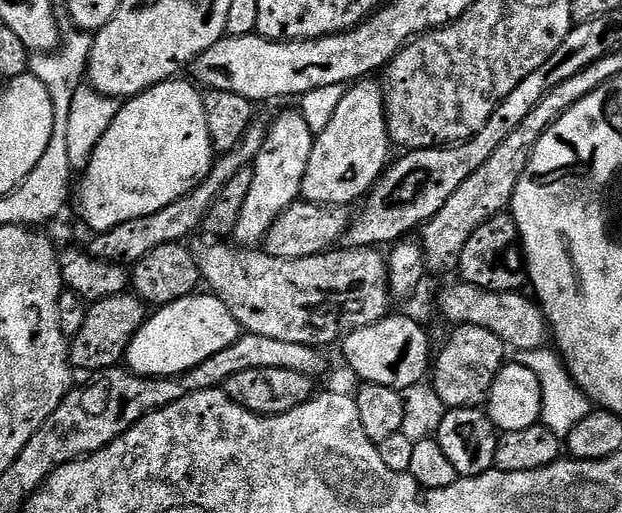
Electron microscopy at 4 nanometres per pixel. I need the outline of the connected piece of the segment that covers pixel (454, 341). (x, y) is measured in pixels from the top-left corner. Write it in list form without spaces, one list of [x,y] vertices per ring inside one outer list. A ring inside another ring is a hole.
[[[458,326],[451,332],[453,334],[449,336],[448,343],[441,350],[438,350],[435,355],[434,369],[430,374],[430,383],[438,396],[441,397],[442,404],[448,410],[475,410],[487,403],[490,388],[494,384],[498,372],[506,365],[506,357],[504,358],[506,347],[502,340],[498,340],[498,336],[494,336],[494,332],[486,332],[486,328]]]

